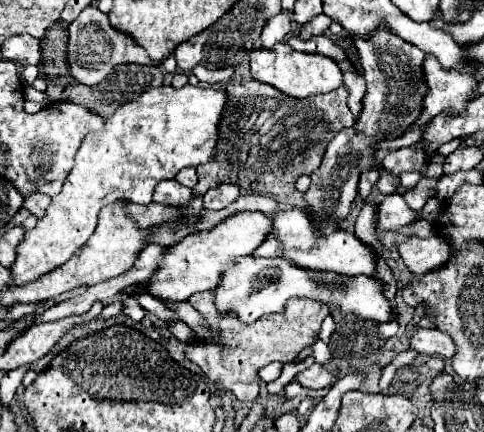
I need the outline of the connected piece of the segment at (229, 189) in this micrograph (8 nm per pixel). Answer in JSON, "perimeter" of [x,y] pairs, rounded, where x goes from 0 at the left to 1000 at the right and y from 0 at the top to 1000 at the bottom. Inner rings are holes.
{"perimeter":[[[457,426],[448,435],[436,435],[419,463],[428,486],[461,486],[477,468],[486,468],[490,454],[494,454],[494,435],[486,426]]]}

